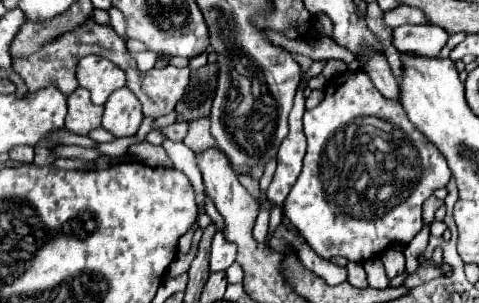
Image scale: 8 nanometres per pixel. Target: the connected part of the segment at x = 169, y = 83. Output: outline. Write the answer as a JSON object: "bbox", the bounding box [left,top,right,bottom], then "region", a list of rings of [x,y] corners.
{"bbox":[128,67,190,117],"region":[[[156,67],[142,75],[140,83],[128,83],[142,103],[146,117],[162,117],[174,111],[178,97],[182,97],[190,79],[188,67]]]}

